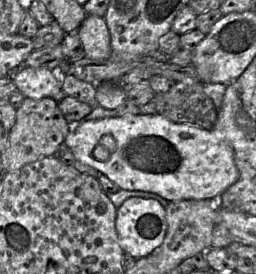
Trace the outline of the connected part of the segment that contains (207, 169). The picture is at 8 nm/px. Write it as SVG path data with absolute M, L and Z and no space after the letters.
M134 115L83 120L74 124L64 144L82 164L107 176L123 190L154 193L169 202L217 200L239 178L230 144L213 129L174 123L159 115Z

